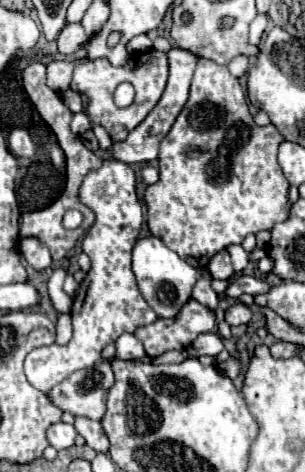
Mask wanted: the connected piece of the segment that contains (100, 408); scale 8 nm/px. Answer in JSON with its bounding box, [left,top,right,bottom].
[48,361,114,419]

